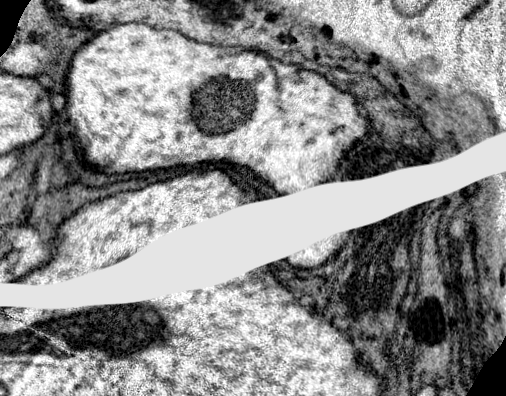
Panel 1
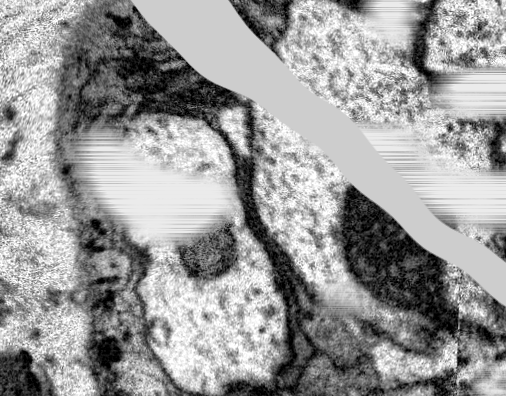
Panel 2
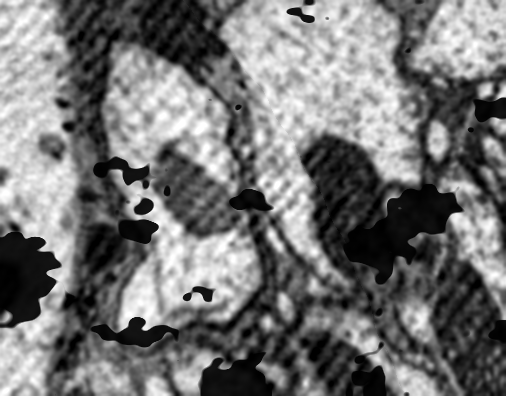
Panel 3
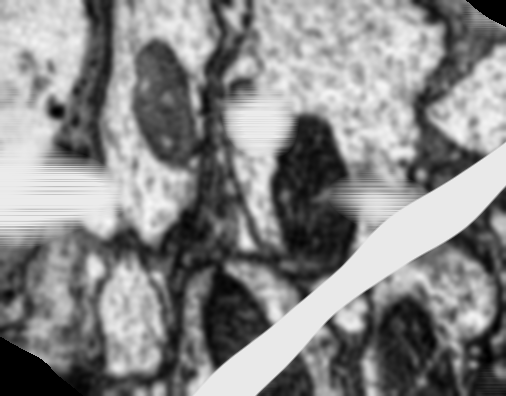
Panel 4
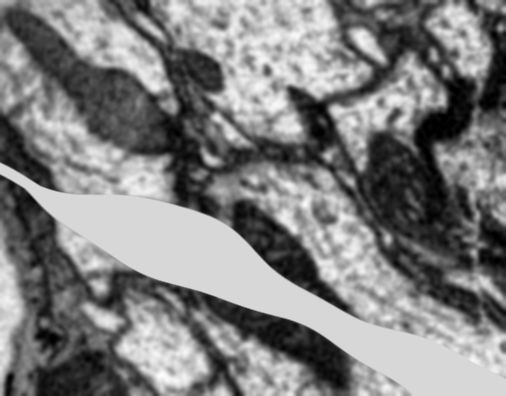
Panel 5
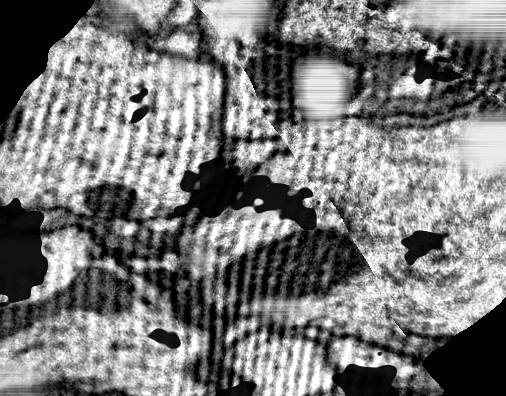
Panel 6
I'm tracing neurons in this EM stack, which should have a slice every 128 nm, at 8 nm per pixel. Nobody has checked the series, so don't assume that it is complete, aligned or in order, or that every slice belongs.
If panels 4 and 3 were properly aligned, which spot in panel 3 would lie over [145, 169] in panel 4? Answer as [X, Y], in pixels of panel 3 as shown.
[181, 228]

